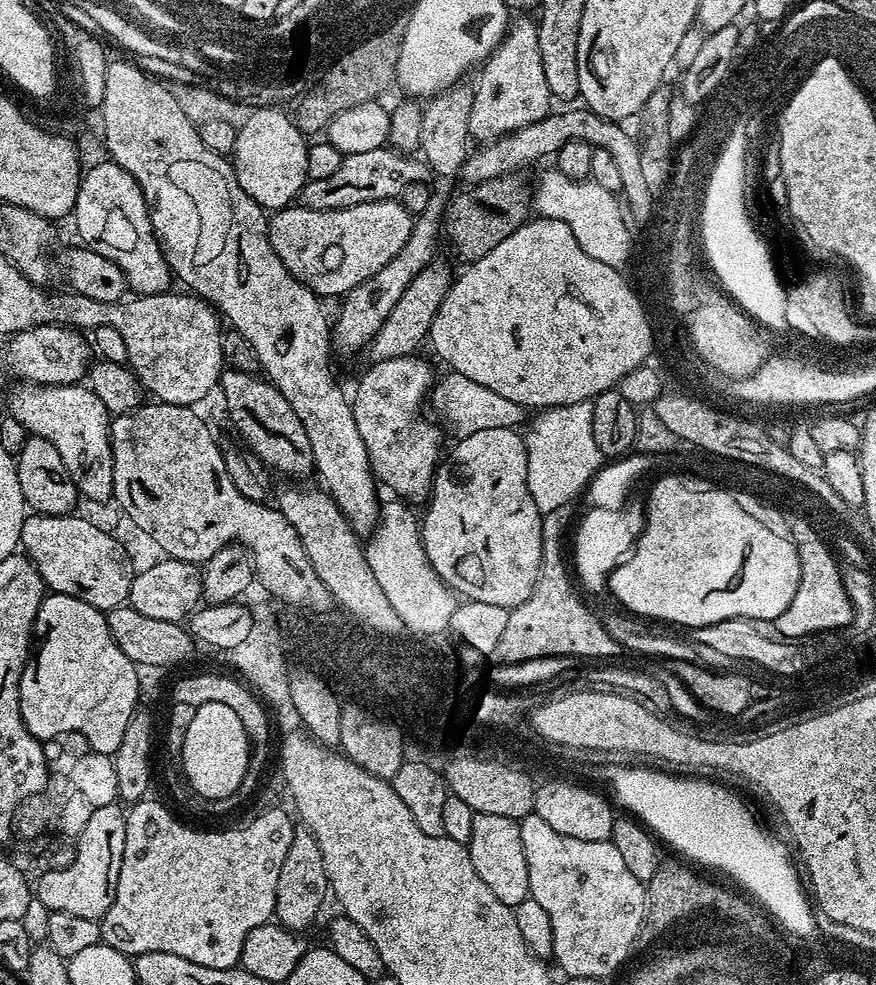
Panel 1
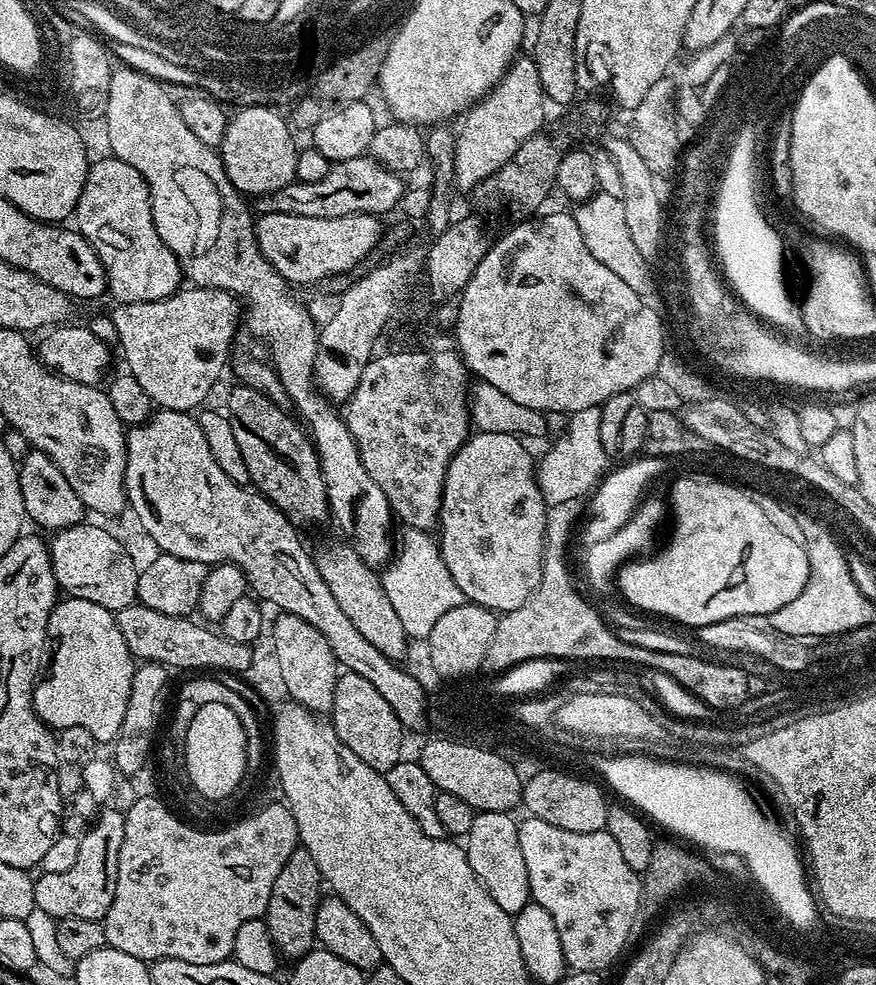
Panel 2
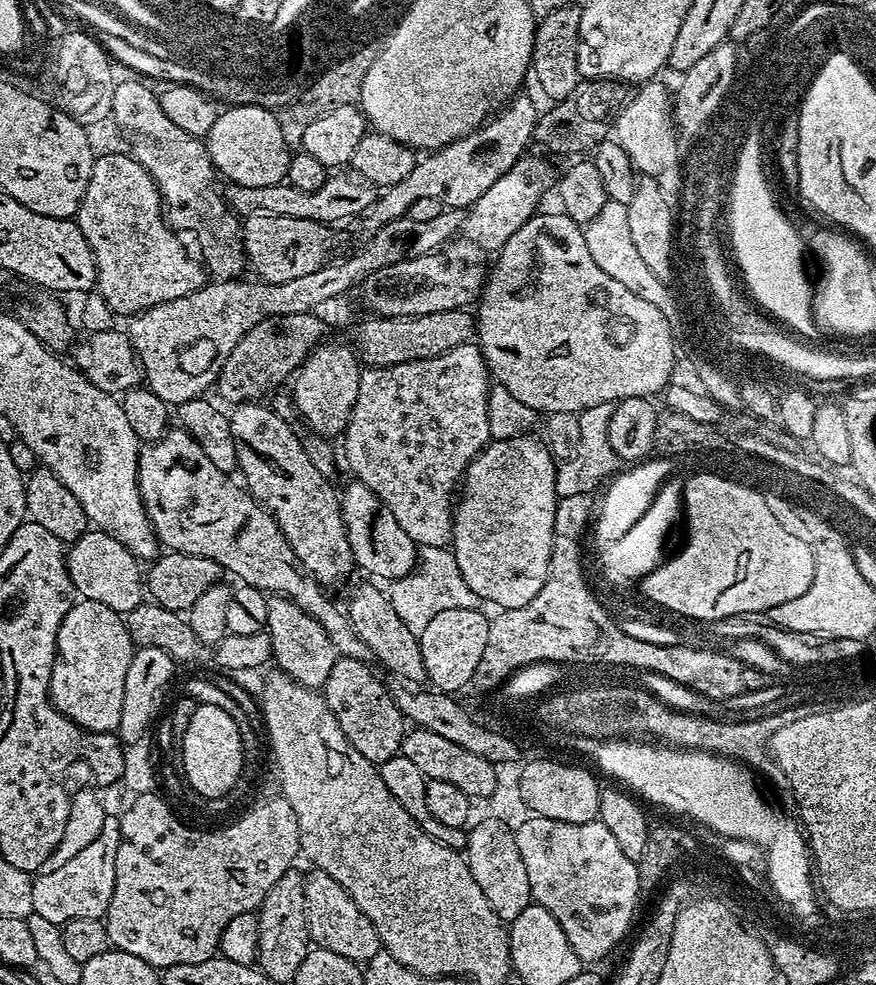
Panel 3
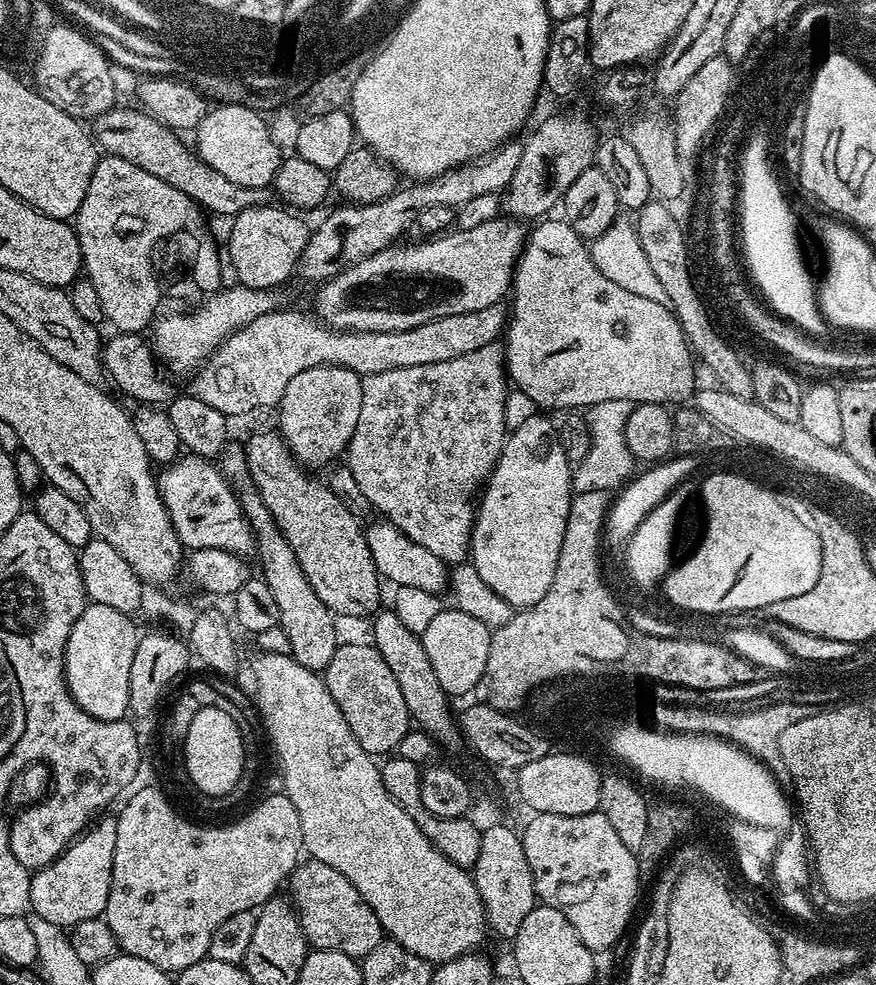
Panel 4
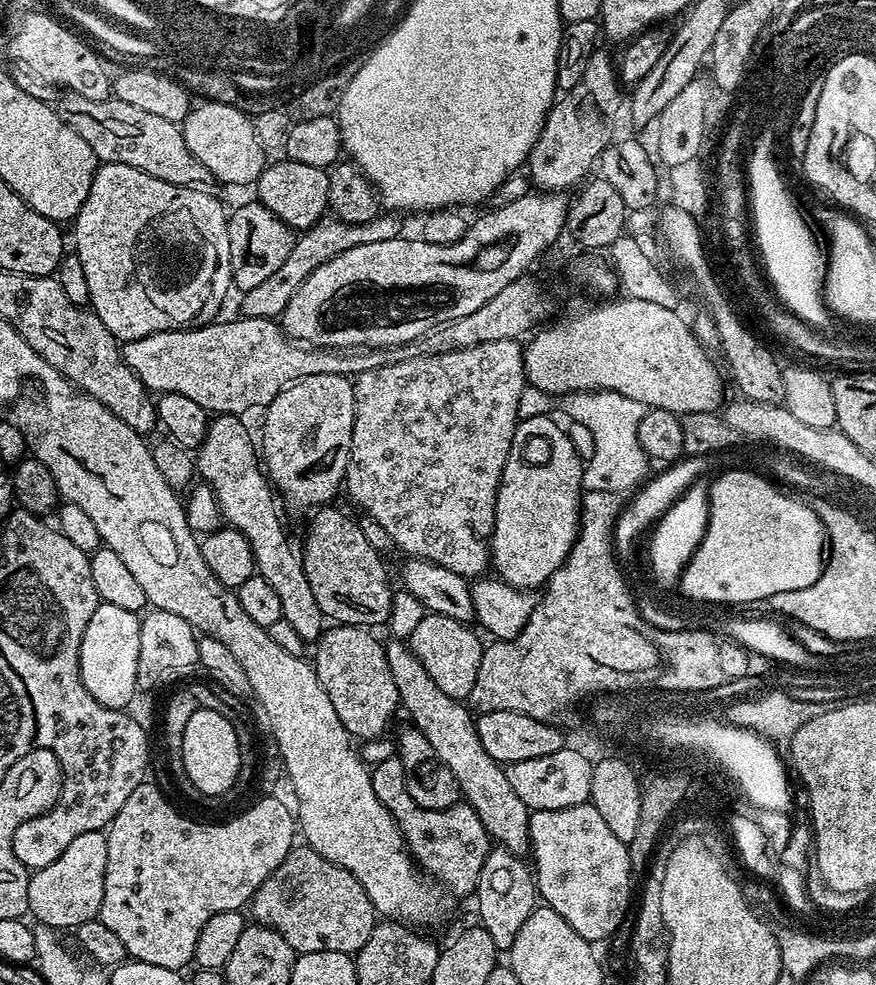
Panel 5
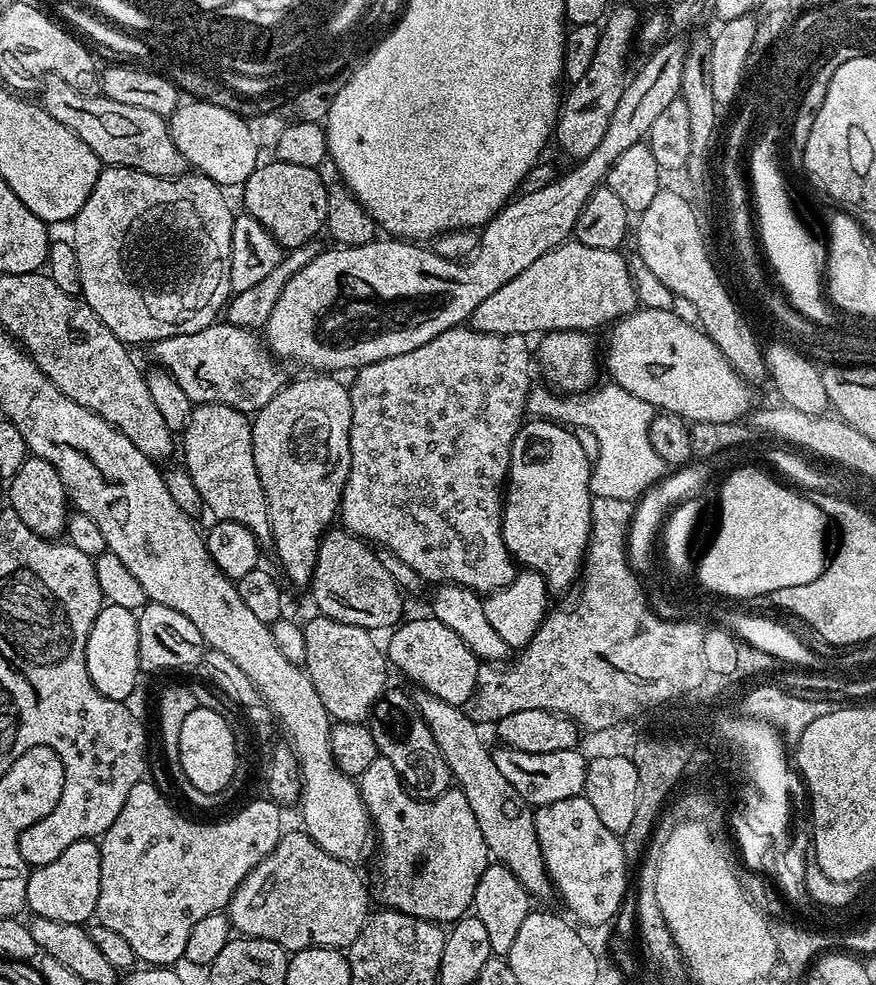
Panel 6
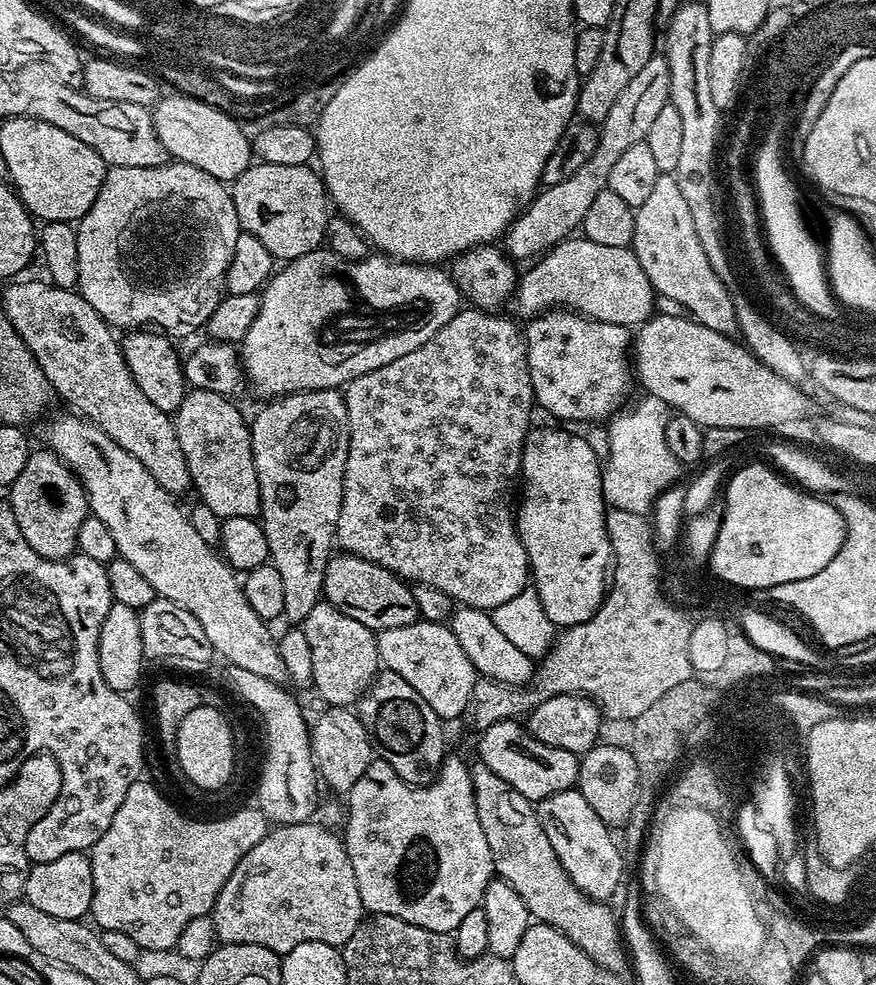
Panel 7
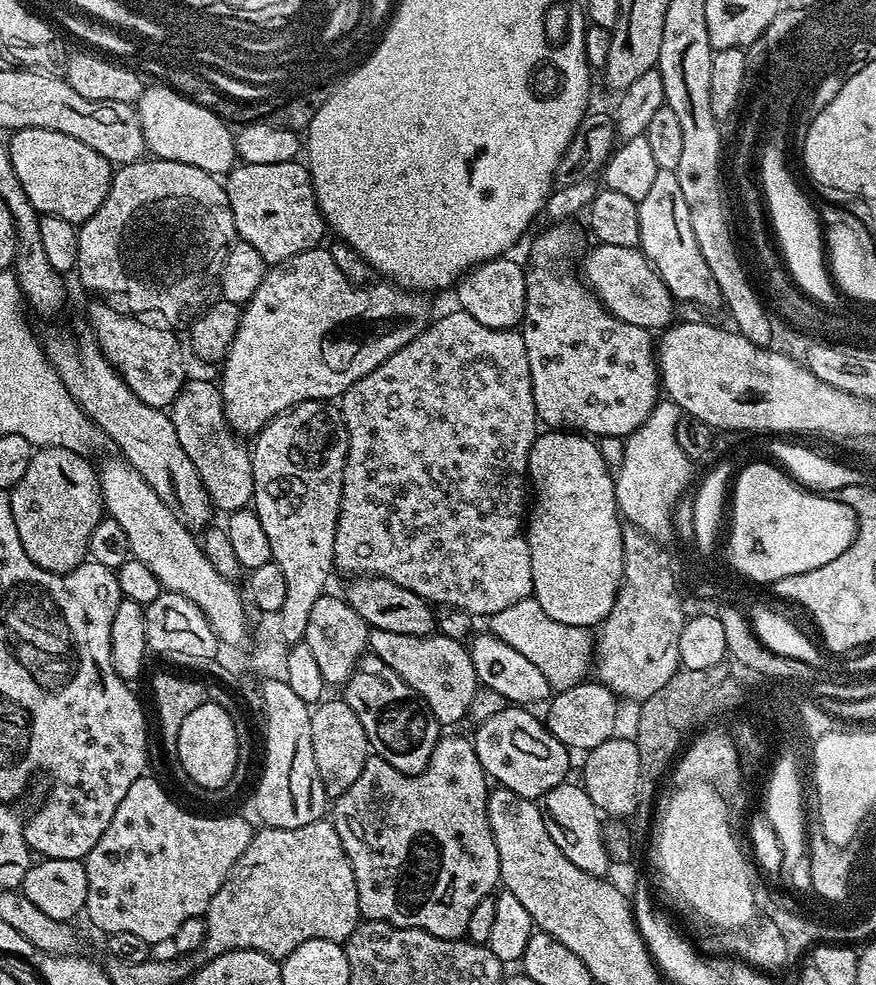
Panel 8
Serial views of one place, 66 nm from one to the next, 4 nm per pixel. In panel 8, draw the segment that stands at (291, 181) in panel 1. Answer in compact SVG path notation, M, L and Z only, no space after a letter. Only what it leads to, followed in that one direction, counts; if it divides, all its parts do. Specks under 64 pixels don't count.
M171 86L145 87L144 93L134 107L142 122L144 147L155 159L173 160L196 166L199 170L213 174L227 174L237 163L236 137L233 129L219 116L190 102Z

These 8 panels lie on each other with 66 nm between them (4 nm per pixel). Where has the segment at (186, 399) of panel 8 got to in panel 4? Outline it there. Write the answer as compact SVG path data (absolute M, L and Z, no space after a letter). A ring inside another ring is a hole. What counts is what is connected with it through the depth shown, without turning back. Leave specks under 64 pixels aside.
M239 443L225 444L224 451L218 457L218 469L225 480L238 489L242 497L244 516L252 528L255 547L260 548L260 564L264 567L262 579L270 586L274 593L274 602L278 602L279 626L286 632L290 640L292 656L302 666L314 673L319 673L328 665L330 658L336 653L338 639L336 640L337 617L324 605L322 598L314 594L310 582L306 582L306 574L302 574L302 566L290 550L290 542L278 530L270 510L266 510L266 502L262 502L260 495L252 487L252 479L248 477L246 454ZM240 487L240 488L239 488ZM244 495L244 496L243 496Z

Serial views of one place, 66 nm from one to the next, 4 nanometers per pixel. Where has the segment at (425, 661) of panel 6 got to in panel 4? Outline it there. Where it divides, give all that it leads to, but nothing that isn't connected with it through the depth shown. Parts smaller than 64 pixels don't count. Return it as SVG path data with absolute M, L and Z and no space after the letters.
M455 606L445 607L430 618L430 626L422 633L426 658L430 658L430 666L434 666L434 674L438 674L438 682L449 697L475 693L482 670L486 670L486 658L490 658L492 633L493 629L478 622L478 618Z

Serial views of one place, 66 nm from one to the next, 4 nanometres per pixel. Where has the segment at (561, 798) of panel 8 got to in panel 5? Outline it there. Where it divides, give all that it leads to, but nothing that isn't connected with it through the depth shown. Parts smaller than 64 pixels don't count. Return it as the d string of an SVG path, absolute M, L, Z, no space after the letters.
M592 803L566 806L562 810L538 810L528 817L528 843L530 845L531 867L536 877L536 890L539 899L552 908L576 931L582 939L589 942L607 941L625 923L624 911L632 888L628 883L634 879L628 846L618 842L602 819L602 814L594 810Z

